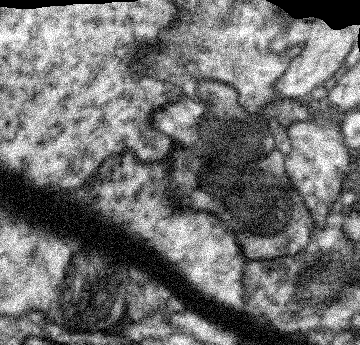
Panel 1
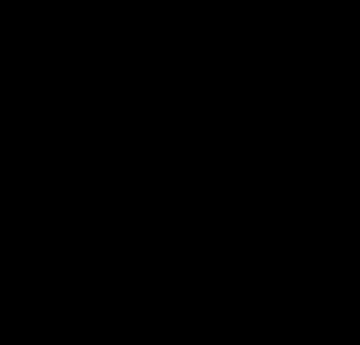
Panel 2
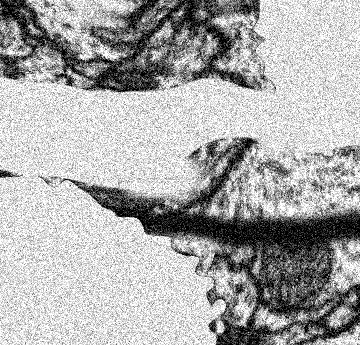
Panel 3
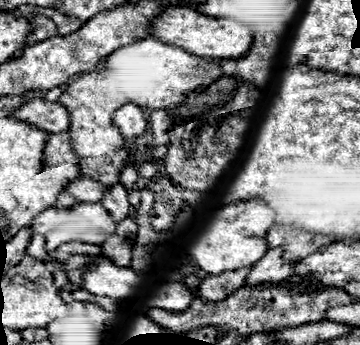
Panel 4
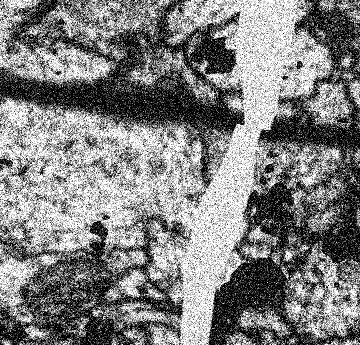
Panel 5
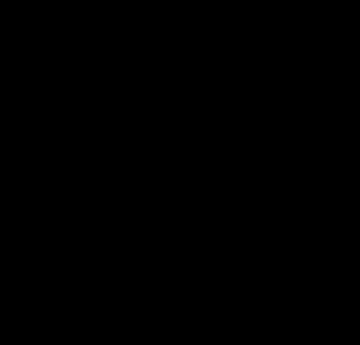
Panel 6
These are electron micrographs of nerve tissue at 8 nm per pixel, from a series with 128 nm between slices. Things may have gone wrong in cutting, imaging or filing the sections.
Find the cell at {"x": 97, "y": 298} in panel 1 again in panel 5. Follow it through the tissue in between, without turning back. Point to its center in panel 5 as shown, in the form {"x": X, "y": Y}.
{"x": 52, "y": 289}

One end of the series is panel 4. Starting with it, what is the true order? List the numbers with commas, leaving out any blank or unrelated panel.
4, 5, 3, 1

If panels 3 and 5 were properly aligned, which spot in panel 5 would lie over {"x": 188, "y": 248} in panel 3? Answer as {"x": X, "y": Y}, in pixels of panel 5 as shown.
{"x": 165, "y": 226}

